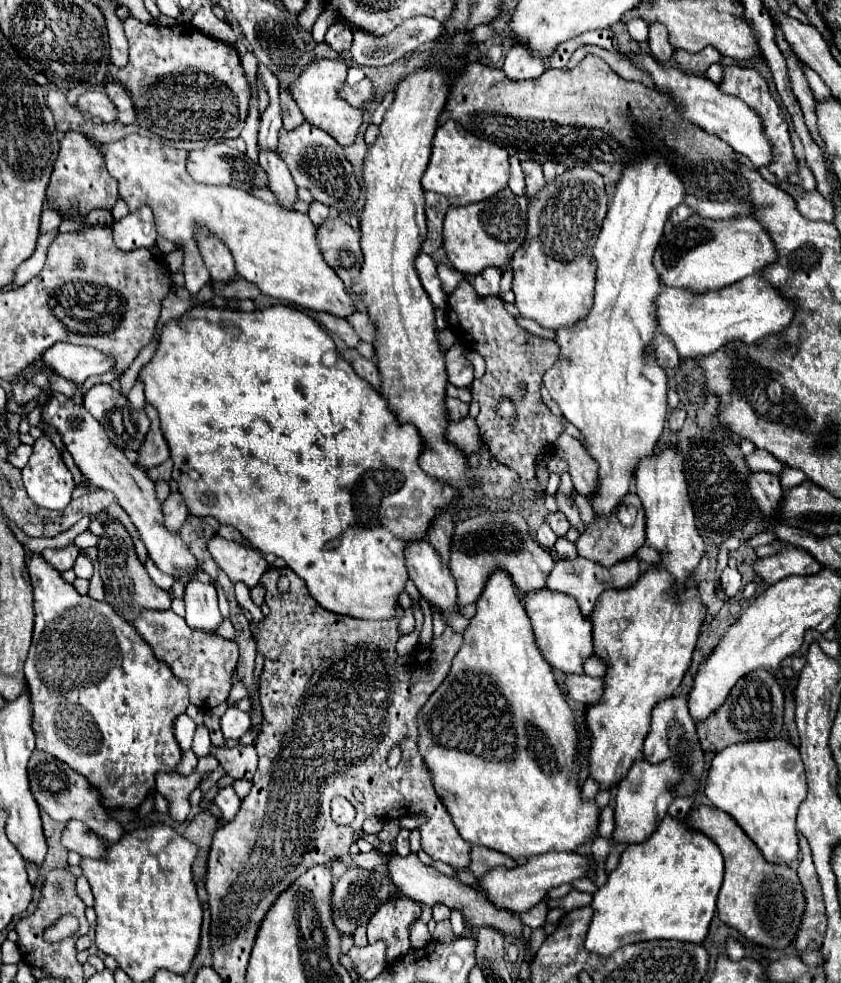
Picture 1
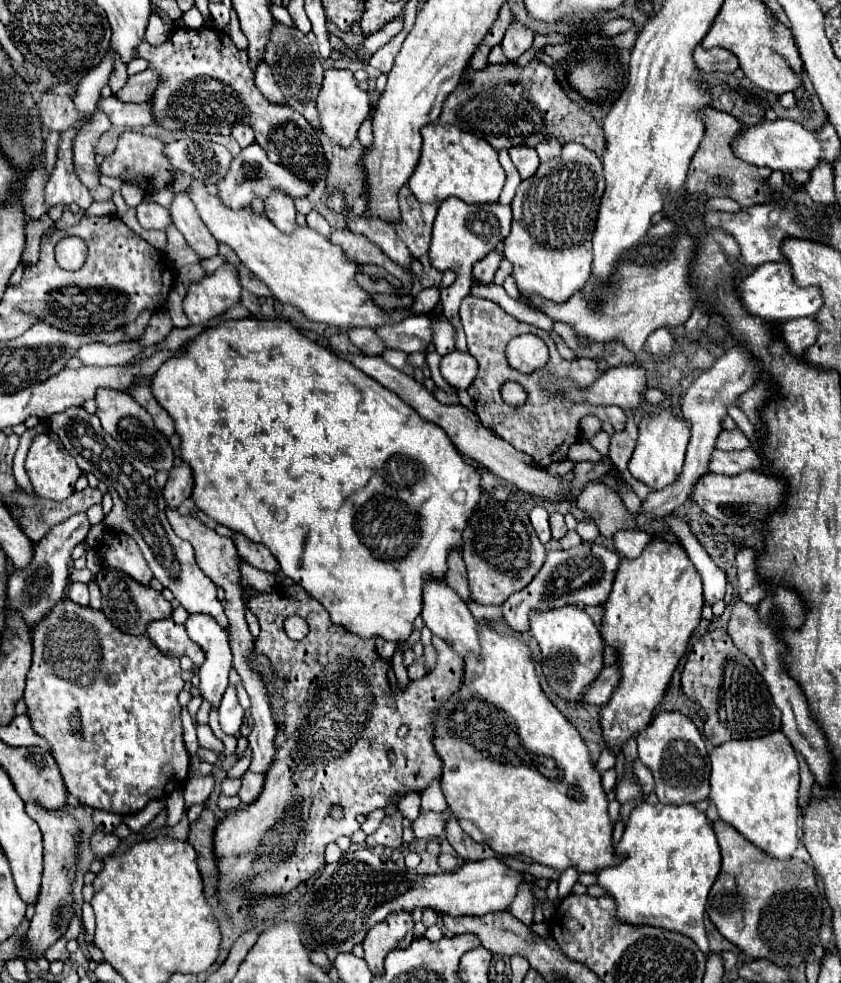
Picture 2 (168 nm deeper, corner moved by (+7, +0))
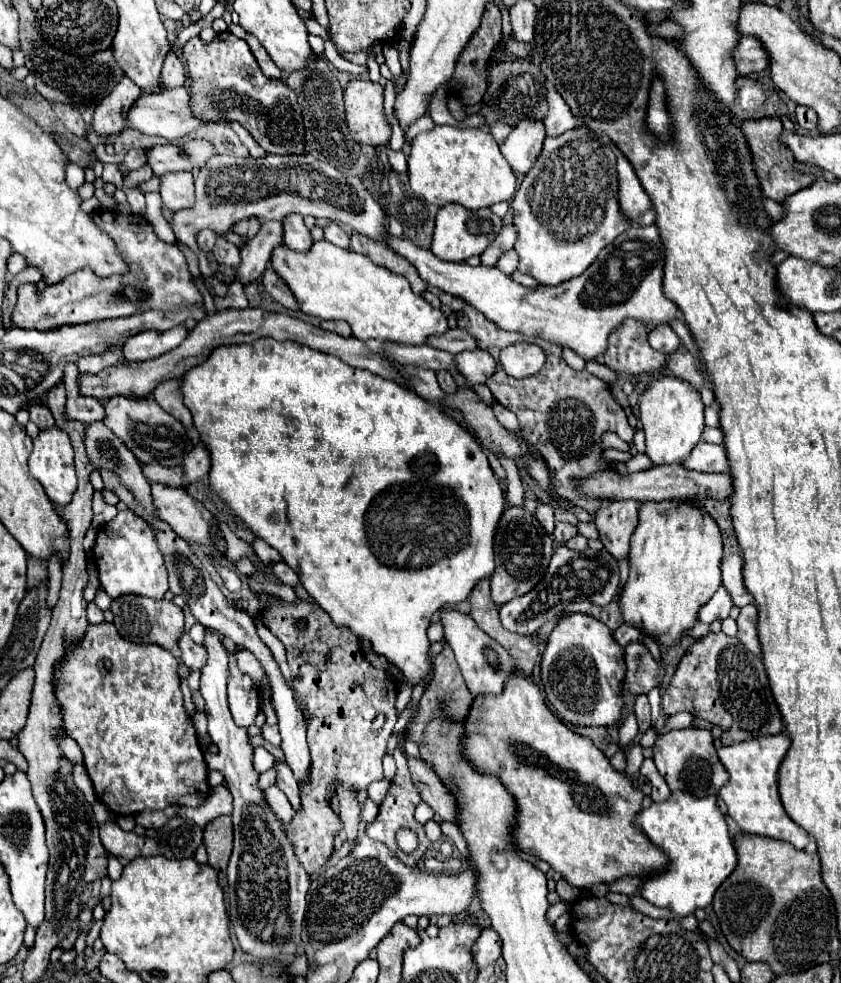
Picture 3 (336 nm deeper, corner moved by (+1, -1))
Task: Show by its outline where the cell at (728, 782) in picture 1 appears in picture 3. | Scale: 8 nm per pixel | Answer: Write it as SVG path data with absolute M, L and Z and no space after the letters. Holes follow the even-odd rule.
M786 734L760 736L732 746L722 746L718 758L724 764L730 780L720 788L720 798L728 806L728 816L740 826L742 832L758 834L774 840L790 842L796 850L804 850L808 834L786 814L778 794L778 770L784 756L790 750L790 738Z

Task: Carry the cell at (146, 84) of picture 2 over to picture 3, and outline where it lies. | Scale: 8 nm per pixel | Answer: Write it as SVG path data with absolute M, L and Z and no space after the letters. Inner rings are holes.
M172 52L166 56L166 62L164 62L164 68L160 74L160 88L162 90L172 90L172 88L178 88L184 84L186 70L182 64L184 62L180 60L180 56L176 56Z

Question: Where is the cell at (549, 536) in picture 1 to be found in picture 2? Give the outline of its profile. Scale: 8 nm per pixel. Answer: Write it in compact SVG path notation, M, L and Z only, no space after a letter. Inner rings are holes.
M536 505L532 511L530 511L530 521L532 521L532 527L536 529L538 537L542 543L548 543L552 537L550 537L550 525L548 525L548 511L540 505Z

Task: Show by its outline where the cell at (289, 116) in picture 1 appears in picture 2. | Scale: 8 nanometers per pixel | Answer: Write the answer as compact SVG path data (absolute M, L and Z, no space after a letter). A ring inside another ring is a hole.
M260 61L254 69L254 75L256 75L256 87L272 101L272 103L286 103L286 99L282 99L282 91L280 87L276 85L274 81L274 75L272 75L272 69L266 67L264 61Z

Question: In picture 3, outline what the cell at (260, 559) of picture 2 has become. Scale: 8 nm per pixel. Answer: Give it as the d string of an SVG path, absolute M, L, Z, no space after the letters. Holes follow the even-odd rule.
M270 562L268 568L278 576L278 580L282 580L282 584L288 584L288 586L296 586L298 584L298 574L286 564L286 562Z

